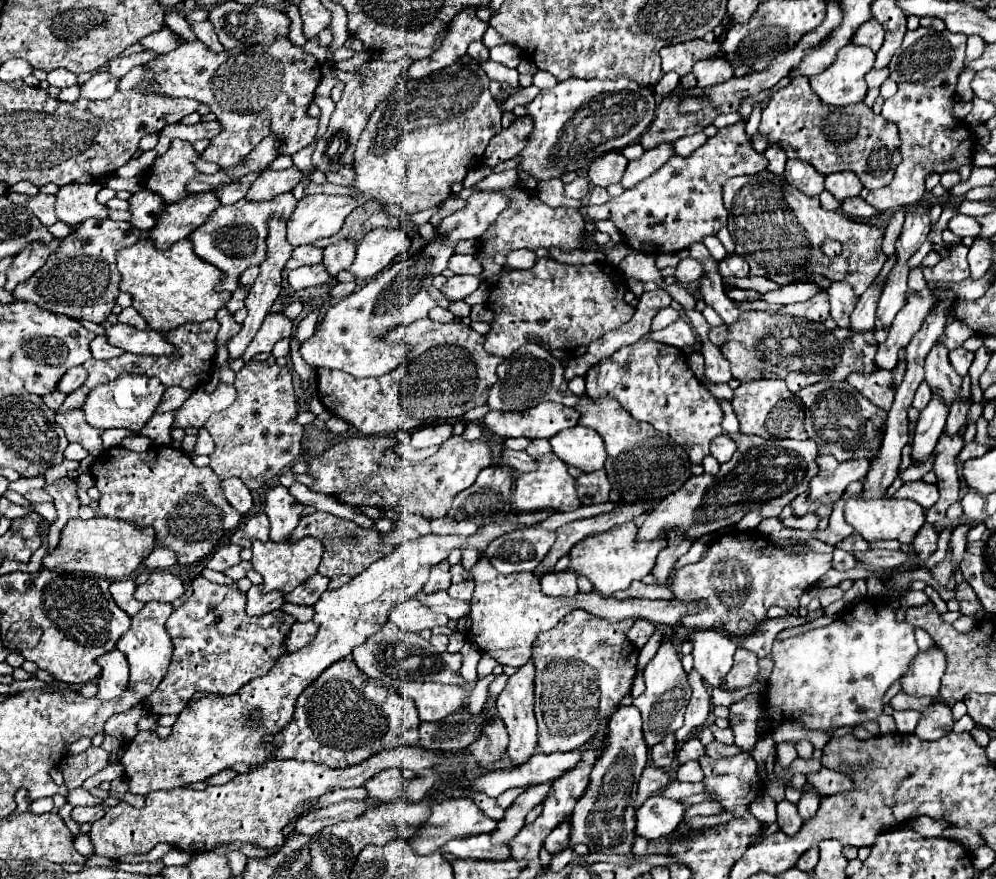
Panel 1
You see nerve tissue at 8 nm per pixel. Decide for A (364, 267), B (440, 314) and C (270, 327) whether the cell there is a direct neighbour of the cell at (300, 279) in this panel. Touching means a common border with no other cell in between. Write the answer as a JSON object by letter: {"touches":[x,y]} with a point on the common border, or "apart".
{"A":"apart","B":"apart","C":"apart"}

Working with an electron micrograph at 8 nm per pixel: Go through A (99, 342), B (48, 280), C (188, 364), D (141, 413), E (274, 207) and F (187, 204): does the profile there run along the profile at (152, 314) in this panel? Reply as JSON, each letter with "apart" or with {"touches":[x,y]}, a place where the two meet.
{"A":"apart","B":{"touches":[116,261]},"C":{"touches":[188,321]},"D":"apart","E":{"touches":[210,264]},"F":{"touches":[161,248]}}

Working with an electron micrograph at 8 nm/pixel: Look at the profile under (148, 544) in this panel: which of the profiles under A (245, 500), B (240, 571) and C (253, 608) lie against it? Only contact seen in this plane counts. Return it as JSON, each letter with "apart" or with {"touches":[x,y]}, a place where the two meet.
{"A":"apart","B":"apart","C":"apart"}

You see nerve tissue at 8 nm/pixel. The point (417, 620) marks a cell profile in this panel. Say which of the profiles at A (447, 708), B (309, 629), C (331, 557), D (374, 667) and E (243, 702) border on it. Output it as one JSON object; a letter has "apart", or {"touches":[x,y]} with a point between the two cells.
{"A":"apart","B":"apart","C":"apart","D":{"touches":[401,629]},"E":{"touches":[397,604]}}

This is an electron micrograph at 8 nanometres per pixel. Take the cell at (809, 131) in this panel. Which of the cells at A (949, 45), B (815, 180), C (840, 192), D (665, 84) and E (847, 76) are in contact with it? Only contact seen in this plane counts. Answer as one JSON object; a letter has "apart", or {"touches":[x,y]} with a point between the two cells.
{"A":{"touches":[900,150]},"B":{"touches":[808,163]},"C":{"touches":[850,172]},"D":"apart","E":{"touches":[829,104]}}

